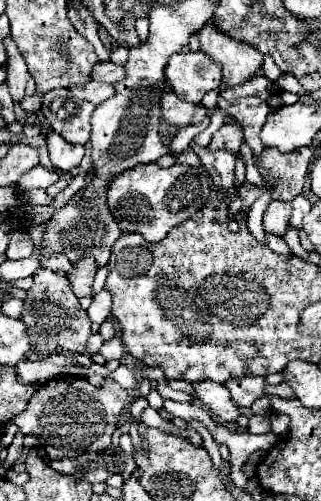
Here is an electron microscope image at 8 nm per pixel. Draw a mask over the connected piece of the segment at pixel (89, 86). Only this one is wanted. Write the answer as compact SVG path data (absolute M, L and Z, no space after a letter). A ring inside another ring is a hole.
M89 80L79 86L71 86L69 90L73 92L75 98L91 102L95 106L99 106L101 102L105 102L107 98L111 98L115 94L115 88L111 84L103 84L103 82L95 82L95 80Z

